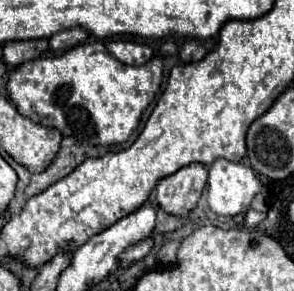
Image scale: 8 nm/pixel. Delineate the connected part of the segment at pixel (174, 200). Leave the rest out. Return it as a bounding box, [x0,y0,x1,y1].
[157,163,207,215]

